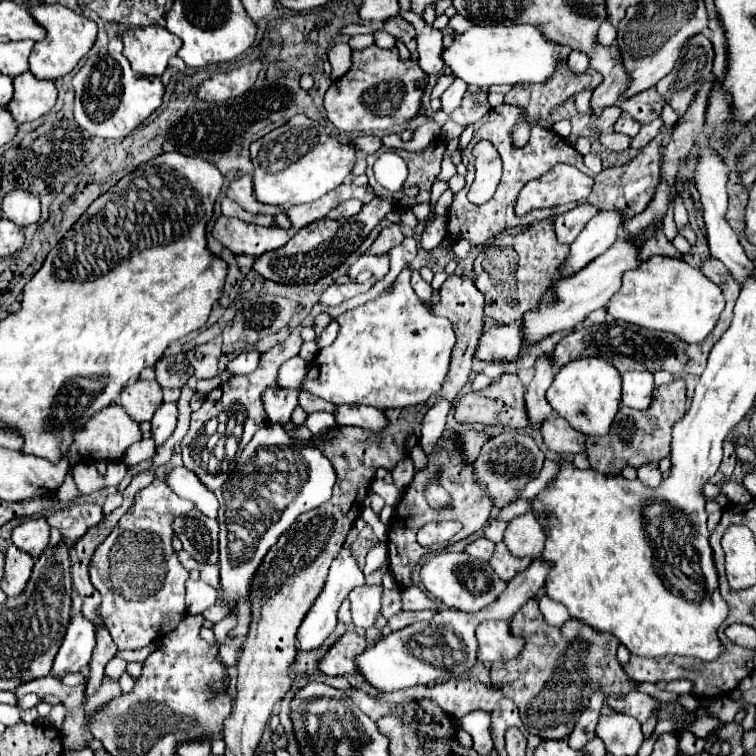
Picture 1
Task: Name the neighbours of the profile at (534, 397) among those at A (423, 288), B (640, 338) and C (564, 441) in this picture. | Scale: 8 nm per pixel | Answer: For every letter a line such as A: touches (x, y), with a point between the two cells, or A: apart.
A: apart
B: touches (550, 363)
C: touches (545, 421)

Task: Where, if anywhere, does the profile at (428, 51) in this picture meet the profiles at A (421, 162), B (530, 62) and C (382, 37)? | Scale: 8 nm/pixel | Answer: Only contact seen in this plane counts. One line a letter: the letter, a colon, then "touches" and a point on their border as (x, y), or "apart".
A: apart
B: touches (442, 58)
C: apart

